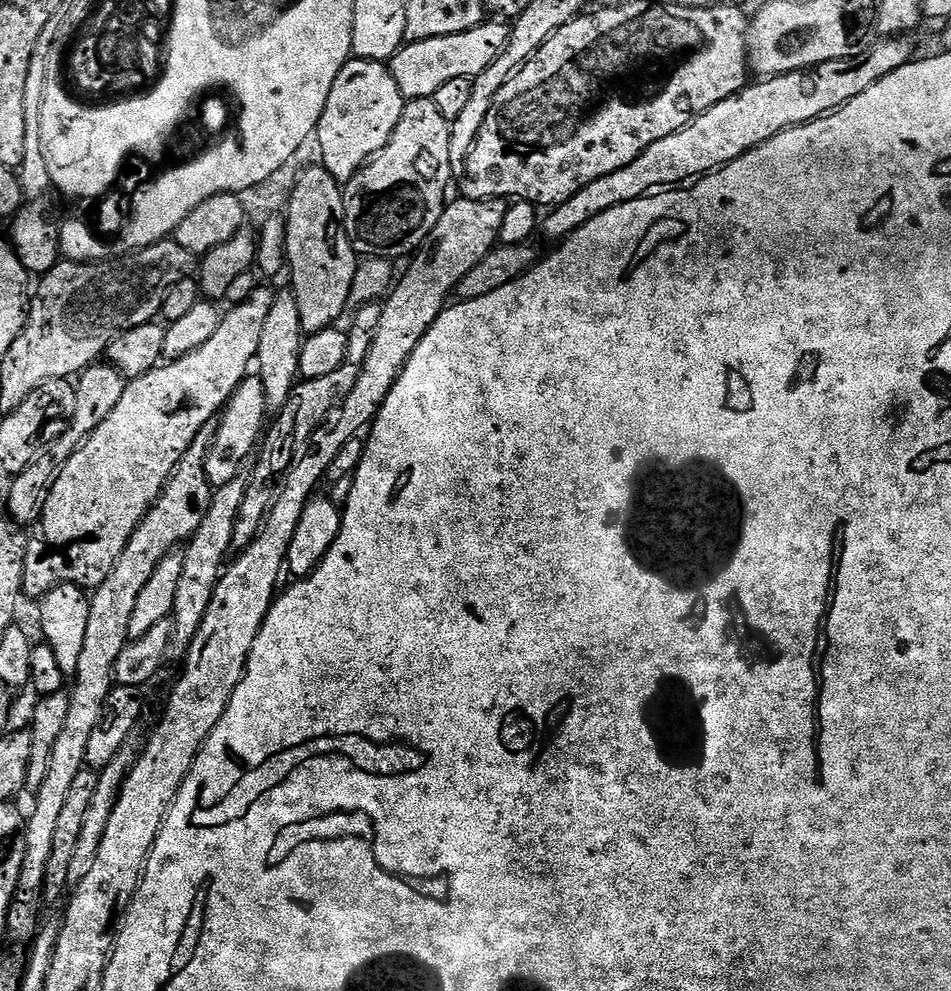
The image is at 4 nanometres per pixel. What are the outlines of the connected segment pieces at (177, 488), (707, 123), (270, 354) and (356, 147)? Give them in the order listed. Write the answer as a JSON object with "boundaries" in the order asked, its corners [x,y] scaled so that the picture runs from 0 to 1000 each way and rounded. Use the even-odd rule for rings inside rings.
{"boundaries":[[[[227,424],[217,426],[208,438],[204,438],[204,446],[191,458],[184,476],[172,489],[168,502],[160,513],[151,520],[149,527],[137,539],[137,547],[128,555],[120,575],[96,598],[93,610],[95,624],[90,631],[90,645],[86,651],[86,661],[82,667],[82,676],[74,690],[72,703],[74,716],[69,720],[61,746],[57,748],[57,757],[53,757],[53,769],[48,777],[48,785],[44,785],[44,793],[37,796],[38,812],[34,820],[28,820],[29,841],[27,842],[27,866],[23,869],[23,882],[19,884],[19,894],[8,919],[9,950],[27,954],[38,945],[44,935],[42,916],[46,907],[46,891],[48,876],[53,874],[53,862],[57,859],[57,841],[61,835],[61,825],[69,810],[69,805],[84,779],[90,775],[90,752],[99,733],[103,733],[103,725],[107,725],[107,716],[114,701],[118,699],[120,687],[118,677],[120,668],[124,668],[124,660],[136,650],[135,637],[137,624],[145,599],[158,587],[162,575],[166,575],[166,567],[170,567],[179,558],[197,550],[221,516],[224,490],[217,482],[217,458],[221,458],[221,450],[227,441]]],[[[930,38],[924,42],[926,44],[919,45],[920,43],[918,43],[907,54],[894,61],[878,61],[844,73],[828,73],[821,77],[803,79],[795,83],[799,85],[788,84],[781,93],[755,103],[715,133],[705,135],[705,139],[696,139],[696,143],[688,143],[688,147],[683,147],[674,157],[667,159],[667,163],[662,163],[662,168],[654,168],[654,172],[646,172],[646,176],[637,176],[633,180],[620,184],[620,188],[608,192],[608,196],[604,196],[604,200],[584,207],[577,213],[580,215],[573,222],[571,219],[570,238],[572,234],[574,241],[592,244],[616,224],[620,224],[626,218],[631,218],[637,212],[649,210],[650,207],[664,202],[673,202],[676,198],[689,195],[691,192],[702,192],[708,188],[729,183],[731,180],[738,180],[767,165],[768,162],[780,159],[780,155],[793,151],[798,145],[810,143],[810,139],[822,135],[829,129],[835,129],[838,125],[851,125],[853,121],[861,121],[872,113],[883,112],[887,106],[893,105],[898,99],[902,99],[902,95],[915,91],[915,87],[919,87],[919,83],[932,79],[932,75],[958,65],[964,55],[963,44],[959,38]]],[[[305,293],[290,295],[288,309],[284,309],[284,317],[280,317],[280,326],[275,333],[275,341],[271,344],[271,357],[268,366],[273,367],[271,378],[275,385],[283,417],[293,417],[301,410],[307,393],[315,379],[315,349],[322,336],[318,329],[318,321],[313,317],[311,299]]],[[[367,60],[355,79],[351,79],[347,99],[343,99],[343,111],[339,111],[339,119],[332,125],[330,141],[336,144],[340,170],[355,184],[373,180],[406,148],[414,127],[419,127],[419,119],[423,119],[426,104],[407,64]]]]}

